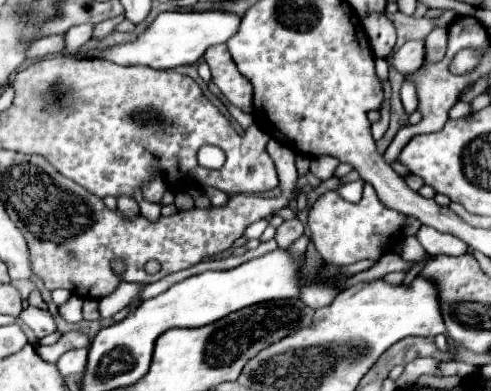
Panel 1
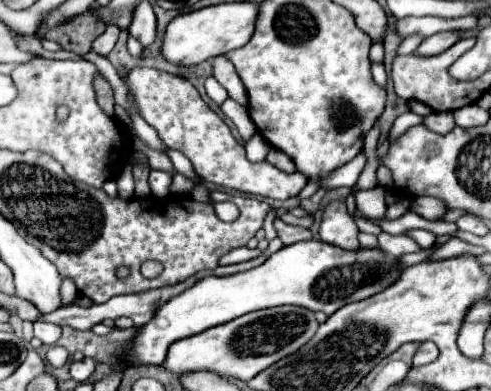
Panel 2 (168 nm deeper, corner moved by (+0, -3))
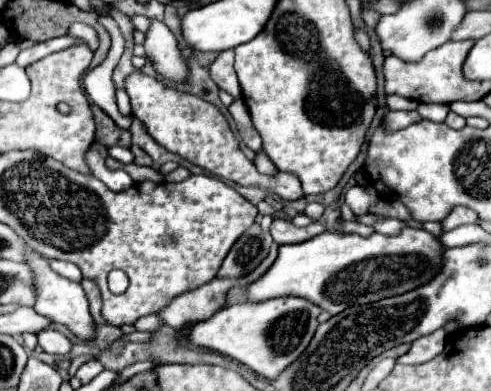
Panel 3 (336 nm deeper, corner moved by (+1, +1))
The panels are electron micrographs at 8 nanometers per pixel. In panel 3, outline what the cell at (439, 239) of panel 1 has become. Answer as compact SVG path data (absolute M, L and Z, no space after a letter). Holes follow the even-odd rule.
M386 219L386 221L380 221L380 223L374 225L374 229L382 235L398 235L406 227L408 225L404 221L398 221L398 219Z

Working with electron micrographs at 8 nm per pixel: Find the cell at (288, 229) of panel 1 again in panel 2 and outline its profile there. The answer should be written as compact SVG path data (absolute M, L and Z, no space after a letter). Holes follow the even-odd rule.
M275 219L275 229L277 229L277 235L283 241L283 245L293 245L297 241L307 241L313 237L309 229L297 227L297 225L287 225L281 219Z

